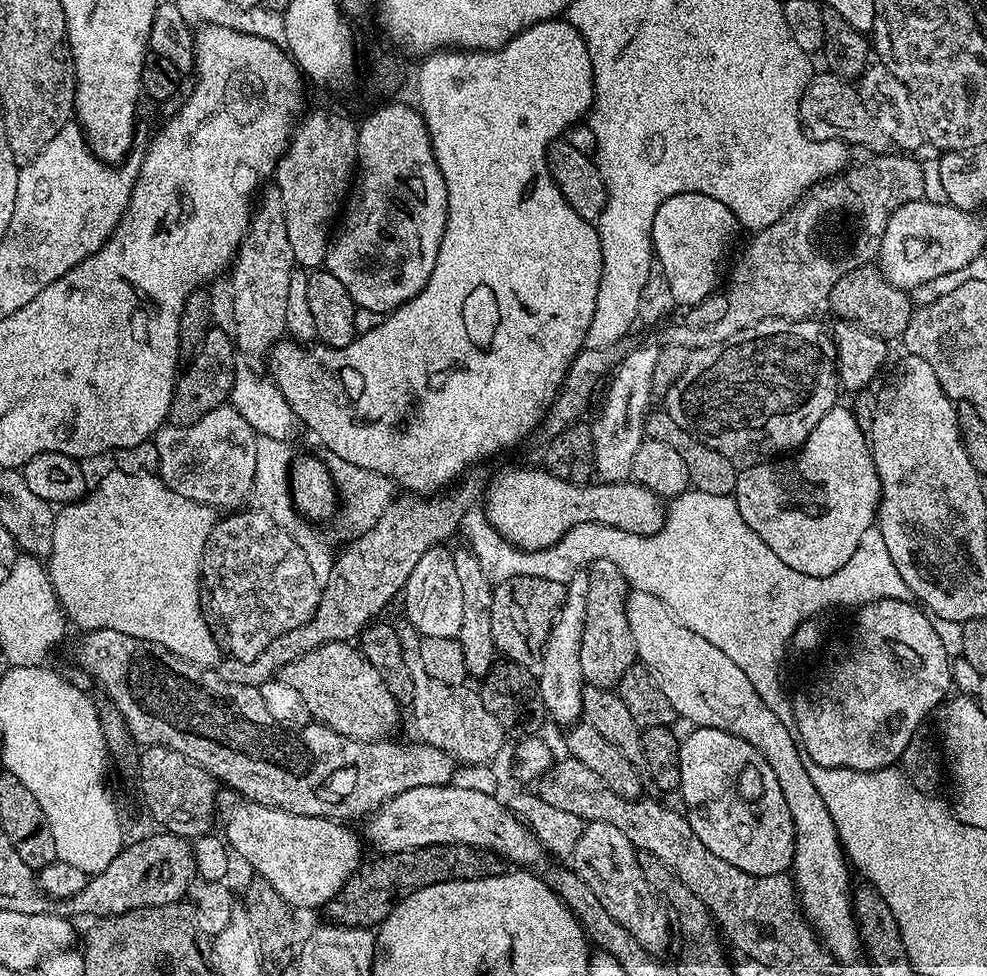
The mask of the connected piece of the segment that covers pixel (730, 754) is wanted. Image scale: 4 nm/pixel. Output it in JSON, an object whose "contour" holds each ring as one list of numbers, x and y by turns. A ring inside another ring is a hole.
{"contour":[[693,727,691,731,688,737,680,740,678,796,684,799,688,807,688,821,694,834,702,838,702,846,706,846,710,854,718,854,718,858,730,862,730,866,746,870,746,874,769,876,779,872,787,873,796,853,794,818,790,818,790,806,786,806,786,798,782,798,782,786,778,786,778,778,774,778,770,762,766,762,766,758,762,758,762,754,758,754,750,742,726,730]]}

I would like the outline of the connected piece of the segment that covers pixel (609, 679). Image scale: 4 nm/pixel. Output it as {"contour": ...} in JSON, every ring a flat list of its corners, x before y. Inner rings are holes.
{"contour":[[596,560,589,564,588,589,586,590,586,622,582,626,582,646,578,662,587,683,599,688,615,689,620,683,622,674,637,663,638,657,634,638,628,629,626,606,630,595,628,579,609,560]]}

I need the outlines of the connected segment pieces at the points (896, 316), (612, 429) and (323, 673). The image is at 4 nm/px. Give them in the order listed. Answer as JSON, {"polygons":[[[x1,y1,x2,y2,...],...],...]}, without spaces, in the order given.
{"polygons":[[[875,263,858,266,834,283,833,289,828,294,827,307,832,307,832,312,841,321,850,324,859,324,870,334,879,336,885,342,903,337,906,326,912,321,914,303,905,289,894,286,885,278,883,272]],[[655,343,644,344,633,352,628,352,615,365,611,373,612,381,608,384,608,393,604,396,604,405,600,408,600,417,592,428,592,445,594,446,595,475,603,483,616,486,619,480,628,480,632,475,634,454,646,438,644,422,653,407,654,397,650,390,650,378,658,359,658,347]],[[330,642,302,654,278,673,278,678,302,698,309,717,338,734,355,740,383,740,400,724,402,705,392,697,392,688,359,647,348,642]]]}

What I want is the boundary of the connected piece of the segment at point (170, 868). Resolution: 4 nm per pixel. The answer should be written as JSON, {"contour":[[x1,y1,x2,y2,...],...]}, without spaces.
{"contour":[[156,830,153,836,129,843,106,870,89,875,86,886,74,898,74,905,91,918,121,916,151,902,165,903,170,894,185,892,197,879,193,845,185,837]]}

